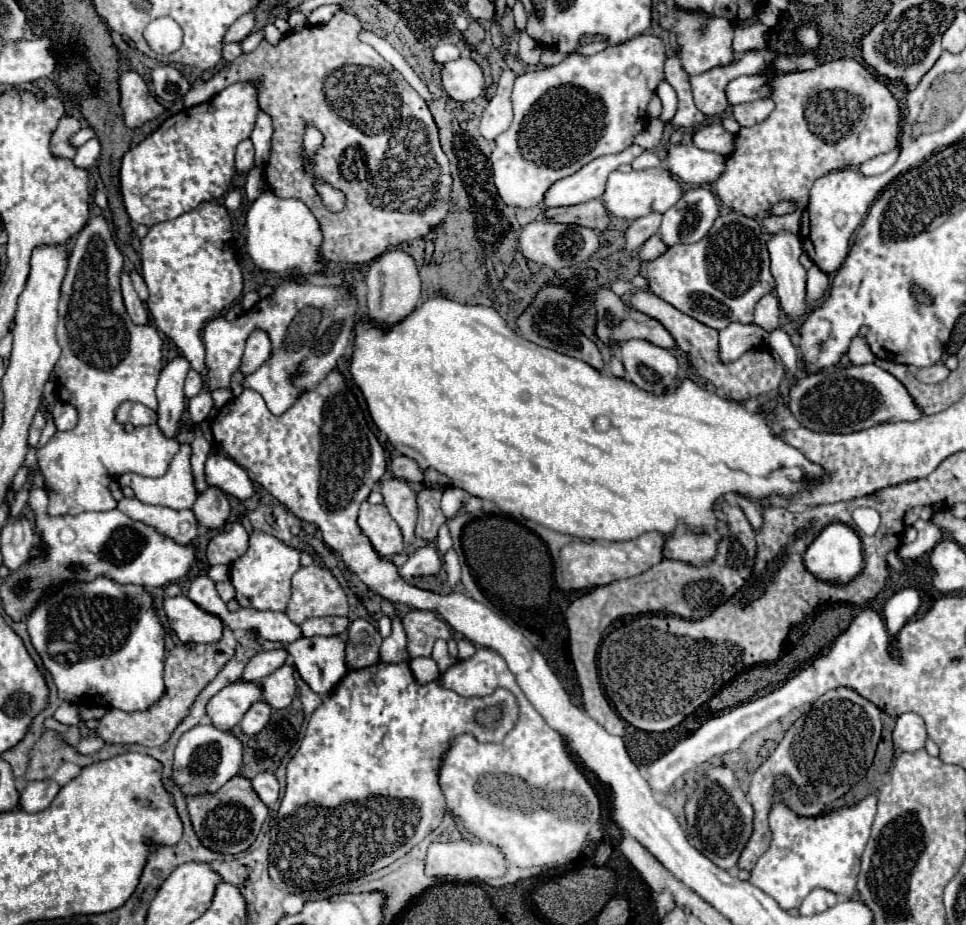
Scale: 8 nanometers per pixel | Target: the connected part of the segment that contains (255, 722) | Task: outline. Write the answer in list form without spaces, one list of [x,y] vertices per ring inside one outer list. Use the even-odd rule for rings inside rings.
[[[261,699],[249,707],[249,711],[241,719],[241,729],[245,735],[259,733],[271,719],[271,707]]]

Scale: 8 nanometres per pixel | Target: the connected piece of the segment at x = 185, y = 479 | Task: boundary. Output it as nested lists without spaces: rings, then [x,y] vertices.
[[[181,445],[181,451],[173,457],[173,461],[163,477],[151,479],[151,477],[139,477],[139,475],[127,473],[127,475],[121,475],[117,483],[121,487],[129,485],[135,491],[135,497],[145,505],[163,505],[163,507],[171,507],[171,509],[191,509],[197,499],[197,489],[195,489],[195,477],[193,477],[189,459],[191,459],[191,447]]]

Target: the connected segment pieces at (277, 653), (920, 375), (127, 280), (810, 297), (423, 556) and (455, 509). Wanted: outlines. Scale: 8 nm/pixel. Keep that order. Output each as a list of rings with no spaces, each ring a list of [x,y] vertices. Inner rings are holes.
[[[285,647],[281,649],[271,649],[271,651],[261,651],[257,653],[245,667],[243,671],[243,681],[253,681],[253,683],[261,683],[267,675],[271,675],[275,669],[279,669],[281,665],[285,665],[289,659],[289,653]]]
[[[935,363],[935,365],[931,365],[931,367],[915,367],[915,365],[911,365],[909,367],[909,371],[919,379],[919,381],[923,381],[923,383],[941,383],[941,381],[945,381],[947,377],[949,377],[949,369],[945,367],[945,363]]]
[[[127,273],[121,275],[121,291],[123,291],[123,301],[125,301],[125,309],[131,317],[131,321],[135,325],[147,325],[149,323],[149,311],[145,309],[143,301],[139,299],[133,283],[131,283],[131,277]]]
[[[817,265],[807,271],[807,301],[819,301],[829,289],[829,277]]]
[[[425,545],[409,555],[409,561],[399,567],[399,575],[403,579],[411,579],[413,575],[437,575],[441,571],[441,555],[433,545]]]
[[[447,487],[443,491],[443,499],[441,499],[441,511],[445,513],[447,519],[455,517],[459,513],[459,509],[463,507],[465,503],[465,497],[467,493],[461,489],[461,487]]]

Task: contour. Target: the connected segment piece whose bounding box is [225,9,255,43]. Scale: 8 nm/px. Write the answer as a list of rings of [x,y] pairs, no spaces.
[[[251,9],[249,13],[241,15],[233,25],[231,29],[227,31],[225,35],[225,43],[227,41],[243,41],[251,31],[253,31],[253,25],[255,25],[255,9]]]

